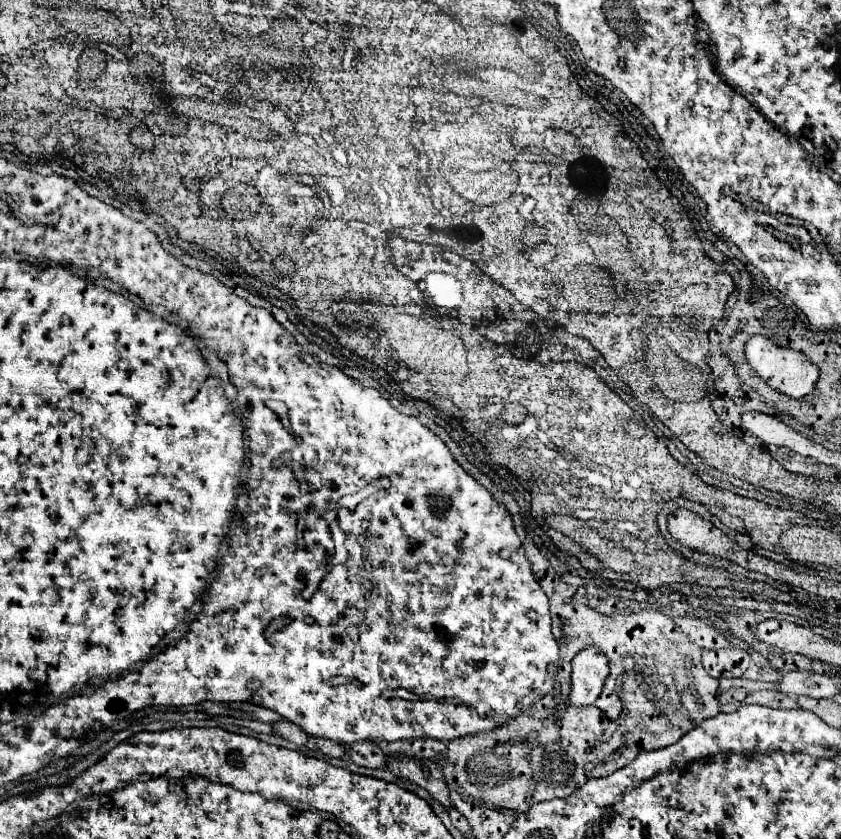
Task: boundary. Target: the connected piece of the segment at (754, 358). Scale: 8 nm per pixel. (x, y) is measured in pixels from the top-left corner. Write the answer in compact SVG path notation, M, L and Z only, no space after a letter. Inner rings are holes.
M754 335L746 343L746 359L752 365L752 369L762 379L766 379L766 383L770 383L774 389L778 389L780 393L786 393L794 399L808 395L814 389L814 385L820 377L818 365L814 365L802 351L796 351L796 349L790 349L790 347L780 347L764 335Z

